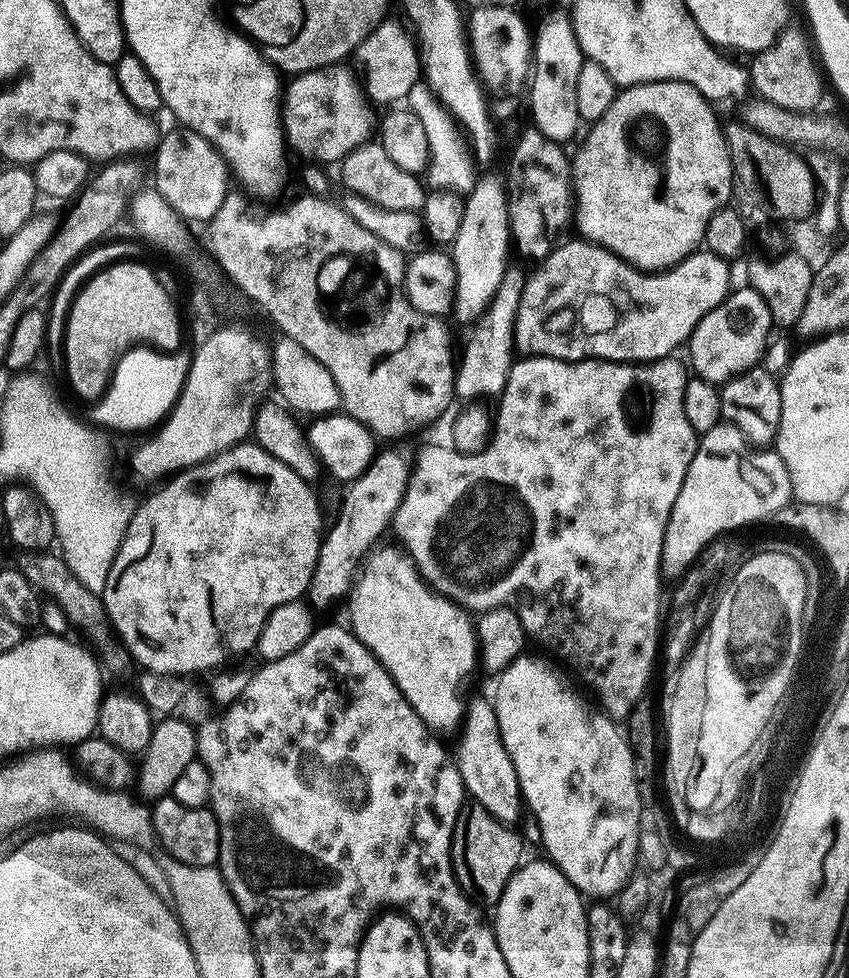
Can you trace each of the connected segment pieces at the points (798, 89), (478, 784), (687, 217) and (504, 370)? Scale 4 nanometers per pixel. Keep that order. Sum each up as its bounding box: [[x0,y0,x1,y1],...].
[[750,27,826,114],[459,700,525,826],[572,80,732,270],[454,266,526,402]]

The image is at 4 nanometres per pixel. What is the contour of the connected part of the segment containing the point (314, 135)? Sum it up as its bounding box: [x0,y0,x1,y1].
[282,66,374,165]

